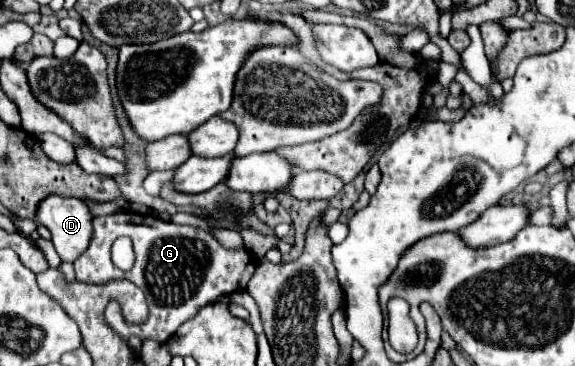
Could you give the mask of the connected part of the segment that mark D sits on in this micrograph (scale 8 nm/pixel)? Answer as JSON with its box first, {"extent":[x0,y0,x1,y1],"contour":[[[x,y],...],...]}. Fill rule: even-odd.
{"extent":[37,195,93,263],"contour":[[[51,195],[39,203],[37,223],[51,231],[55,251],[63,261],[73,263],[93,237],[93,215],[83,199]]]}

